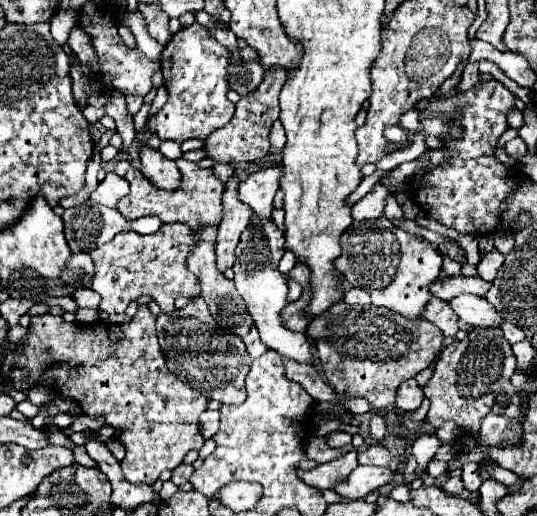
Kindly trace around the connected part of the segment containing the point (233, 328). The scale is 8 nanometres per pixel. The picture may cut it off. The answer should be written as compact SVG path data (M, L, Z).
M201 226L201 230L193 230L193 254L189 254L189 270L197 276L199 284L201 284L201 296L205 298L211 316L217 320L217 324L237 336L245 336L251 328L251 318L247 312L247 306L243 302L243 298L237 294L235 284L231 280L227 280L215 266L215 236L217 236L217 226Z

